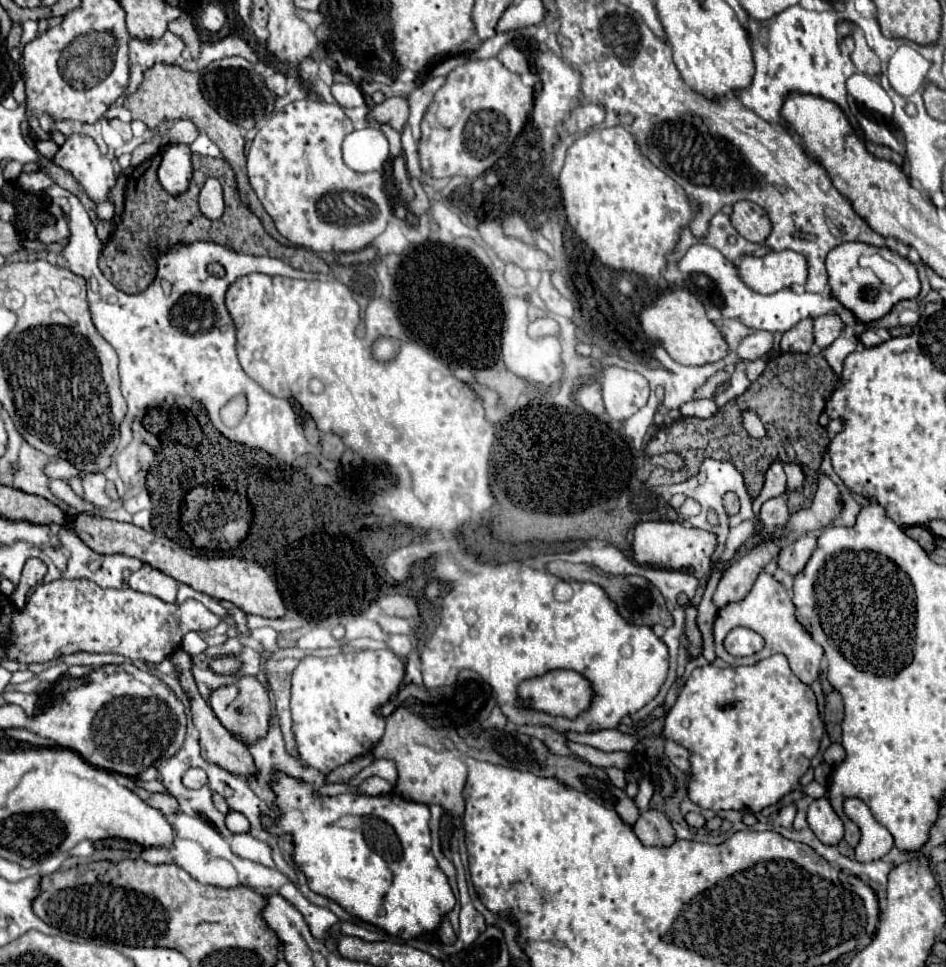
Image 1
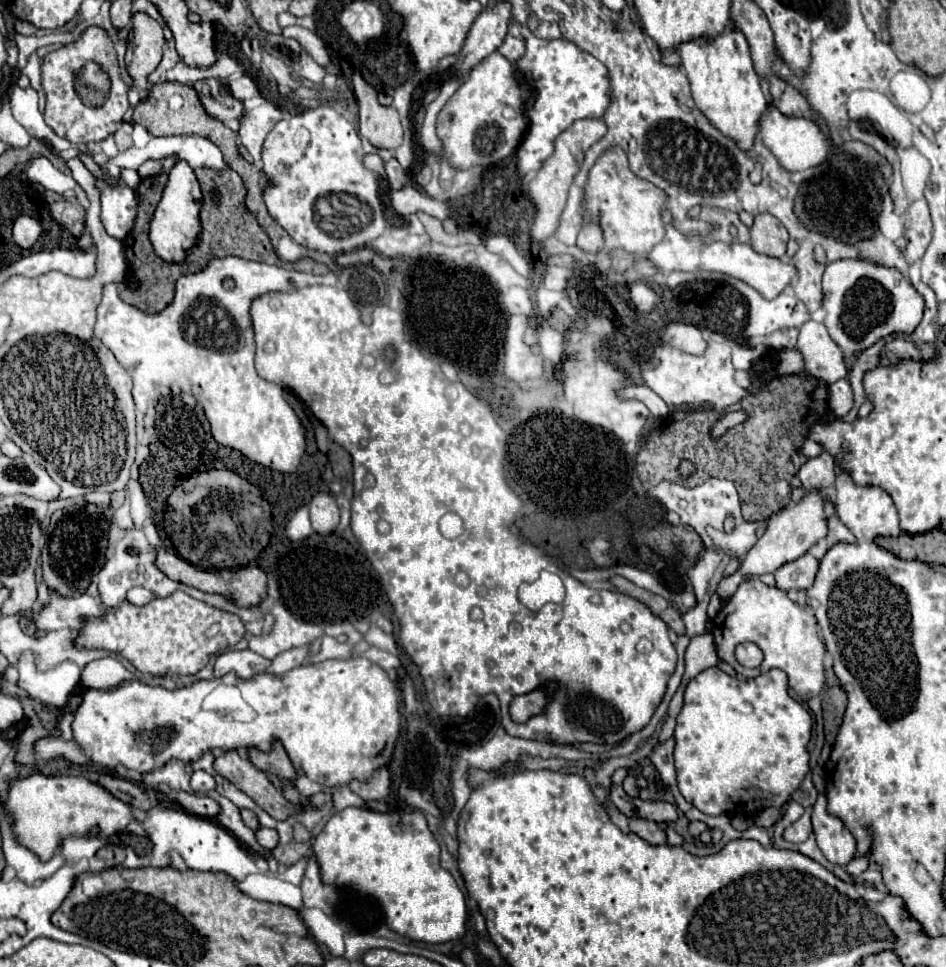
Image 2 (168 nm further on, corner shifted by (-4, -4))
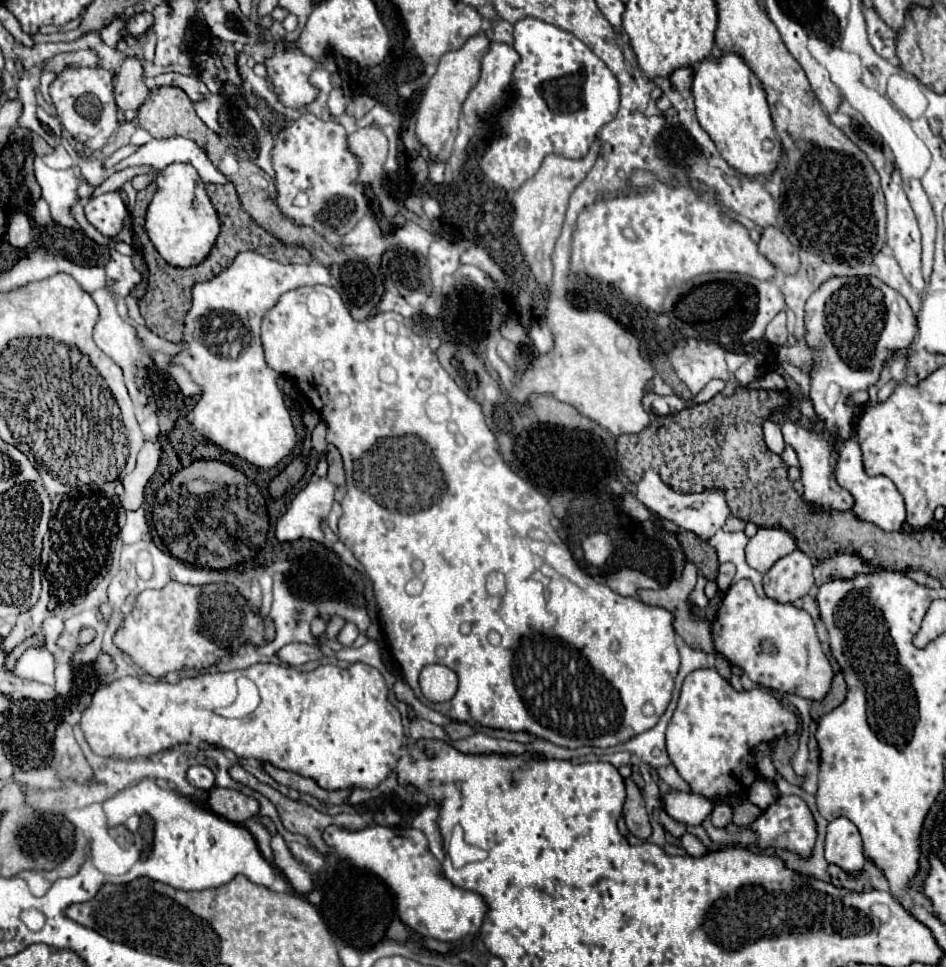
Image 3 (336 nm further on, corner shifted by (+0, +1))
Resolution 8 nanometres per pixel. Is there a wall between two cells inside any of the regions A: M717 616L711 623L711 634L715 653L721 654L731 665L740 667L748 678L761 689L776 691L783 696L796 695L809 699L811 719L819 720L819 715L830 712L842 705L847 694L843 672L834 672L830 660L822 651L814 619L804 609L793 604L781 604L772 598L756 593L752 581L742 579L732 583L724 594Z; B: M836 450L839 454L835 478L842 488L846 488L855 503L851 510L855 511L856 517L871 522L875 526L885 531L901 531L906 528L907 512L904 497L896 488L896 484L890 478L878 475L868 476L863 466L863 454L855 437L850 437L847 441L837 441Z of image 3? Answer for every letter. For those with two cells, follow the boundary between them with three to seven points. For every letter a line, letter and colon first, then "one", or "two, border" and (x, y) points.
A: two, border (835, 674), (825, 695), (820, 700), (810, 702)
B: one

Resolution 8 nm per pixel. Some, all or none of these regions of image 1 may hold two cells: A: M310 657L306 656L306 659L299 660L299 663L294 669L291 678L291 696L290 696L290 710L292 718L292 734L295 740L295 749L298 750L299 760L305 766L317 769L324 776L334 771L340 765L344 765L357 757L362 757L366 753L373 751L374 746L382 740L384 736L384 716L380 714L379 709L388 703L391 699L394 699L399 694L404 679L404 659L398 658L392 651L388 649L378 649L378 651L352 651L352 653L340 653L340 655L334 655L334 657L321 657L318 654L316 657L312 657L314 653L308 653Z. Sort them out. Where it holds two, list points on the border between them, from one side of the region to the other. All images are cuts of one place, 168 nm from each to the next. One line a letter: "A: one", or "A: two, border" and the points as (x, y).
A: one

